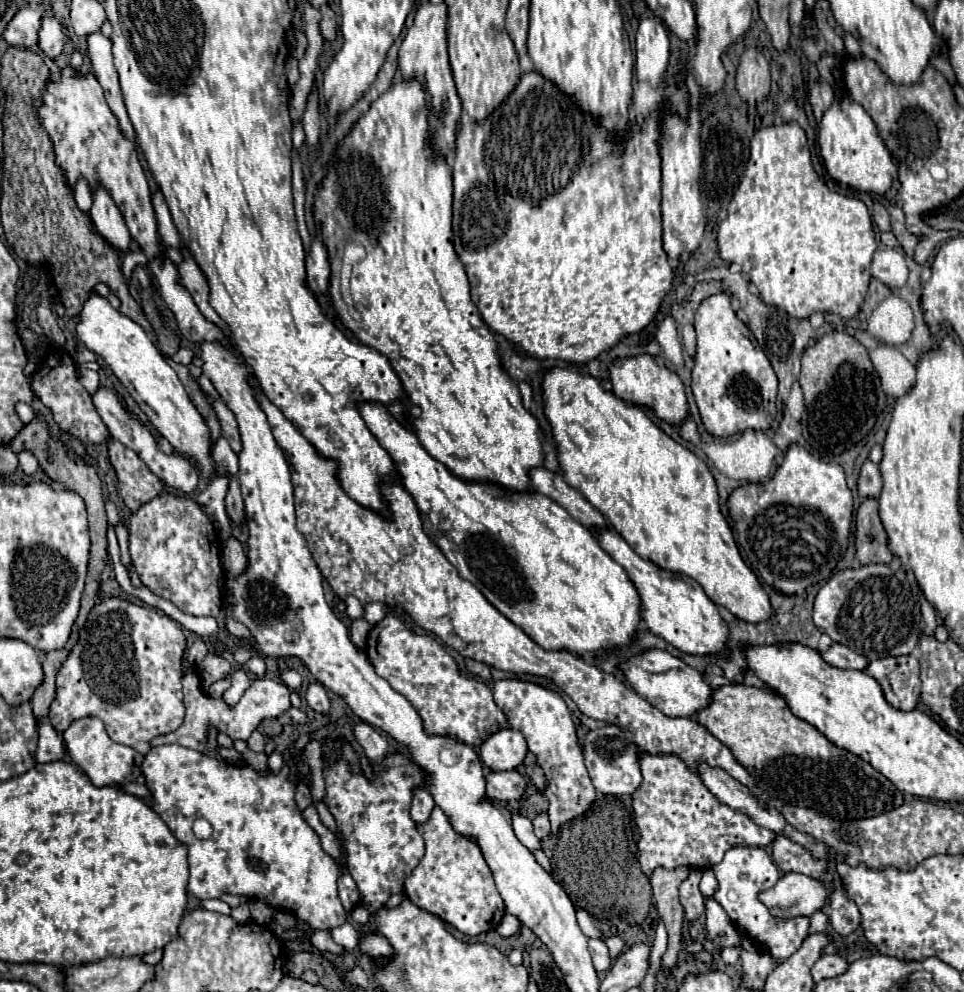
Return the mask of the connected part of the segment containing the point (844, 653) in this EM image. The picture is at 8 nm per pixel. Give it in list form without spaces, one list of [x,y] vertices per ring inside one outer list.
[[[831,643],[831,647],[825,653],[821,653],[821,657],[825,659],[825,663],[839,667],[839,669],[863,671],[867,667],[867,659],[863,655],[857,655],[851,649],[847,649],[845,645],[839,645],[839,643]]]

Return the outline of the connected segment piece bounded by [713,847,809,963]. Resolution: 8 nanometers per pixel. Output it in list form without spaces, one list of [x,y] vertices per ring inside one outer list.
[[[731,847],[723,861],[713,867],[713,873],[717,877],[717,891],[713,893],[713,899],[725,909],[731,923],[737,929],[743,929],[743,935],[747,935],[753,943],[757,941],[757,947],[763,951],[767,949],[769,955],[779,963],[785,961],[789,955],[793,955],[809,931],[809,917],[789,917],[779,919],[769,913],[769,909],[759,901],[759,893],[773,887],[779,881],[777,865],[773,863],[771,855],[761,847]]]

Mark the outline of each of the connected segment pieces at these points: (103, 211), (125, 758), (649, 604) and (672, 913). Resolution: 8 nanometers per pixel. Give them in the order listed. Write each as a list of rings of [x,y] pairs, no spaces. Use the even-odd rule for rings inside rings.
[[[99,187],[95,191],[93,207],[91,207],[91,219],[93,219],[93,225],[99,231],[99,235],[111,247],[119,249],[121,253],[125,253],[129,249],[131,235],[129,235],[129,229],[125,225],[125,219],[103,187]]]
[[[83,717],[83,719],[77,719],[69,725],[69,729],[63,733],[63,741],[65,741],[65,749],[71,757],[71,761],[75,765],[79,765],[83,769],[83,773],[97,785],[97,787],[103,787],[103,785],[125,785],[129,783],[133,777],[133,771],[135,771],[135,759],[137,759],[137,751],[127,747],[127,745],[121,745],[121,743],[115,743],[107,731],[105,731],[105,725],[101,719],[97,717]]]
[[[611,525],[607,529],[595,529],[595,539],[627,571],[641,599],[641,617],[651,633],[663,637],[667,643],[671,643],[683,653],[691,653],[691,655],[725,653],[727,623],[719,617],[713,601],[705,595],[705,591],[697,581],[693,581],[687,575],[661,569],[653,561],[639,557]],[[657,581],[661,583],[657,585]]]
[[[675,867],[675,869],[655,869],[651,873],[651,887],[653,887],[653,897],[660,918],[663,920],[667,933],[669,933],[669,943],[667,951],[663,955],[663,969],[673,971],[677,967],[677,955],[682,950],[682,926],[683,907],[679,903],[679,885],[687,877],[689,869],[687,867]]]

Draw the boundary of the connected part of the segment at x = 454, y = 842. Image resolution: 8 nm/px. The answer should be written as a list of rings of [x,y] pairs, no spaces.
[[[435,807],[431,819],[417,825],[417,829],[425,839],[425,855],[407,877],[409,901],[451,923],[465,935],[479,935],[495,929],[505,915],[505,905],[495,889],[491,869],[487,869],[479,845],[475,845],[471,837],[459,837],[459,833],[451,829],[449,817],[439,807]]]

